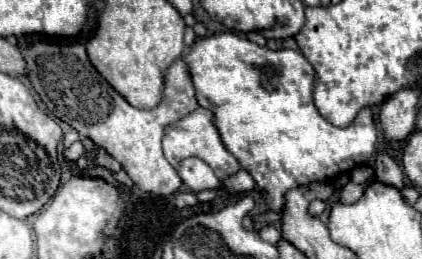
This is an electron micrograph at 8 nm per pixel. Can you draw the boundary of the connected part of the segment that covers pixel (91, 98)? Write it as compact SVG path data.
M36 42L26 50L24 60L28 66L28 80L32 82L32 88L48 106L48 110L56 118L70 124L80 136L90 138L94 144L114 156L140 190L158 196L170 196L182 188L182 180L164 158L160 144L164 128L168 124L184 118L188 112L198 108L194 86L182 58L178 58L166 70L162 102L150 110L138 110L134 106L128 106L128 102L96 72L86 56L84 44L80 42Z

